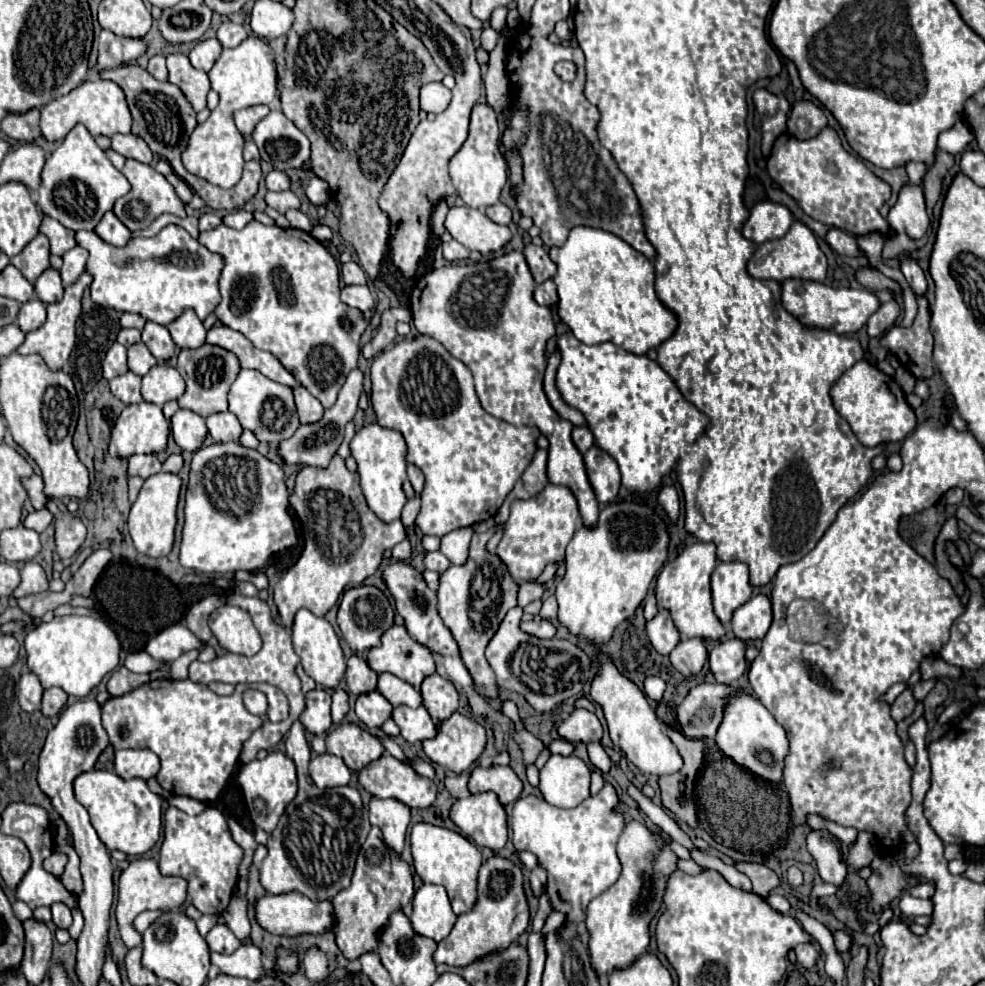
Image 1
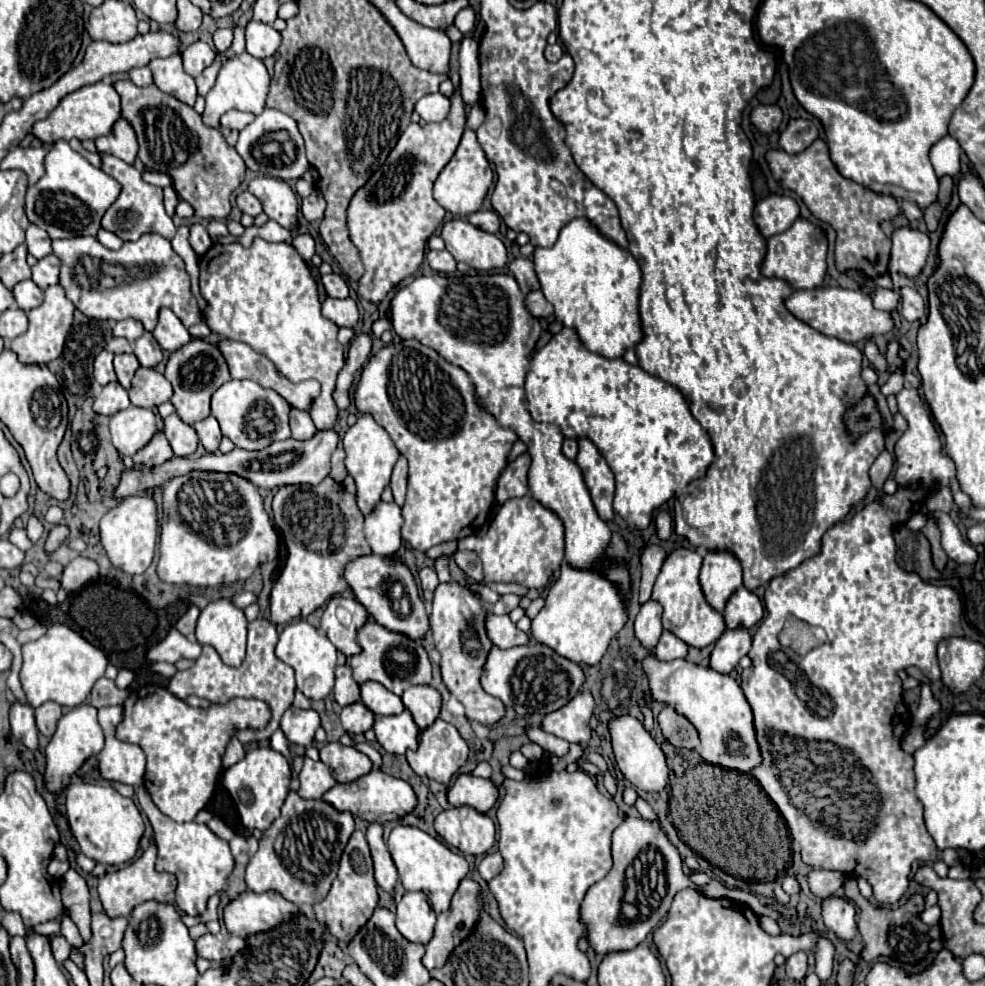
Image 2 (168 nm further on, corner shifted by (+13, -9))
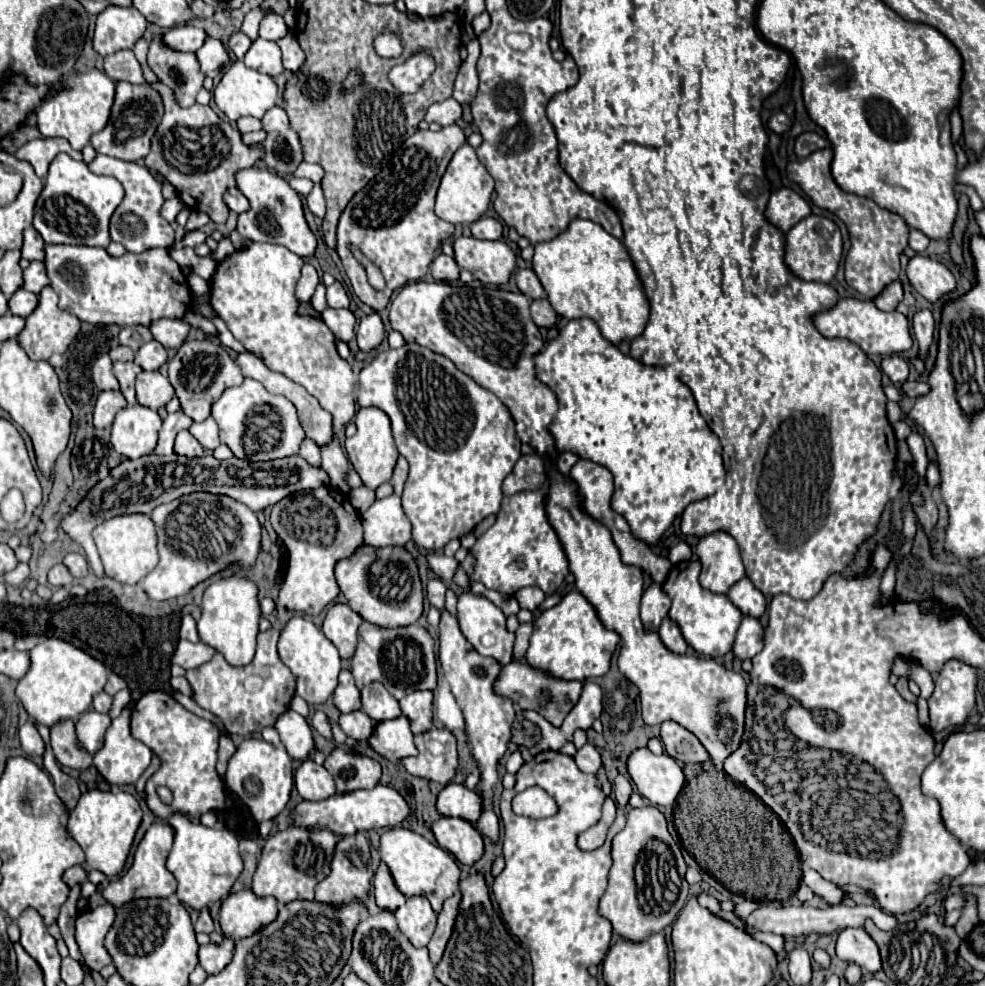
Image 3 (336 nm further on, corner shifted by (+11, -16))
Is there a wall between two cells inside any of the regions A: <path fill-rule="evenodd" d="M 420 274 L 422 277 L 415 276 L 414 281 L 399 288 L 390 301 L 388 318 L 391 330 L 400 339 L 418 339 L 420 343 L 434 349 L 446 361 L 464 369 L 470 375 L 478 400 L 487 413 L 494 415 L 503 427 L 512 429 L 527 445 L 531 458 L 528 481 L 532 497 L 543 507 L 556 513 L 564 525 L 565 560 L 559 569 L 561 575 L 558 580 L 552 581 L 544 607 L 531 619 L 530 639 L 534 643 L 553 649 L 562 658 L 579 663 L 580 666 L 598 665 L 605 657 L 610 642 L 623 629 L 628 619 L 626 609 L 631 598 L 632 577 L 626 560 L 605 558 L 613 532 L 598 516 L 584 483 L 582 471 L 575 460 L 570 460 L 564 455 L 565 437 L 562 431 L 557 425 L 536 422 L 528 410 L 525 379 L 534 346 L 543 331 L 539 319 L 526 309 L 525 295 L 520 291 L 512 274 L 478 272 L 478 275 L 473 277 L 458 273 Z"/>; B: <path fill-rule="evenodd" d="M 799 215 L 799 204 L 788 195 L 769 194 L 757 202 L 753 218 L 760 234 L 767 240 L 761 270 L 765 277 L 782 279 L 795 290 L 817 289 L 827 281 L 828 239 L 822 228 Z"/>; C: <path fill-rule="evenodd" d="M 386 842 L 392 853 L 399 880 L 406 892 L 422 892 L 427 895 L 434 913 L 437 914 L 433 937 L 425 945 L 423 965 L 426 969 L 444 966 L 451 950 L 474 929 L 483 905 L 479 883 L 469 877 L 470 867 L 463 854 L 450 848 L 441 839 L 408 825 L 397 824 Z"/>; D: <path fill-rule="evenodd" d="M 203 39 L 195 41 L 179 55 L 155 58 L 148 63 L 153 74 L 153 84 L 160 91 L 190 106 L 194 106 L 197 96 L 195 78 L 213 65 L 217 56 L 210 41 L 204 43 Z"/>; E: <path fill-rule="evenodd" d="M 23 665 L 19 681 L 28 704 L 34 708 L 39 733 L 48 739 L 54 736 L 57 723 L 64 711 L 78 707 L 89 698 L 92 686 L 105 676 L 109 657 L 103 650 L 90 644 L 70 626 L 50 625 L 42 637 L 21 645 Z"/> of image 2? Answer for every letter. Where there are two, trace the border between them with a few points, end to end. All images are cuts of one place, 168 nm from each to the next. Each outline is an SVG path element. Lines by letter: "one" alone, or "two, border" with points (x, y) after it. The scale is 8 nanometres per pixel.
A: two, border (564, 560), (573, 568), (593, 569), (600, 572), (618, 589), (626, 603)
B: two, border (798, 215), (792, 224), (783, 231), (774, 233), (767, 240)
C: two, border (468, 875), (458, 884), (450, 898), (449, 906), (437, 914)
D: two, border (181, 54), (183, 68), (194, 78)
E: two, border (34, 708), (43, 702), (51, 700), (57, 702), (64, 710)

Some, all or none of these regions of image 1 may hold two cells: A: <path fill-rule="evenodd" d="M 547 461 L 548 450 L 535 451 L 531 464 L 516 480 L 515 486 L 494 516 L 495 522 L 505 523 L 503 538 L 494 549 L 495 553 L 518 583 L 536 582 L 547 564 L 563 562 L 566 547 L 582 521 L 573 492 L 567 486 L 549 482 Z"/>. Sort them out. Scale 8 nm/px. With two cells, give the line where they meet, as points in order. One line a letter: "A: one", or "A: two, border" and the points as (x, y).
A: two, border (550, 483), (537, 495), (525, 500), (514, 500), (509, 506), (505, 522)

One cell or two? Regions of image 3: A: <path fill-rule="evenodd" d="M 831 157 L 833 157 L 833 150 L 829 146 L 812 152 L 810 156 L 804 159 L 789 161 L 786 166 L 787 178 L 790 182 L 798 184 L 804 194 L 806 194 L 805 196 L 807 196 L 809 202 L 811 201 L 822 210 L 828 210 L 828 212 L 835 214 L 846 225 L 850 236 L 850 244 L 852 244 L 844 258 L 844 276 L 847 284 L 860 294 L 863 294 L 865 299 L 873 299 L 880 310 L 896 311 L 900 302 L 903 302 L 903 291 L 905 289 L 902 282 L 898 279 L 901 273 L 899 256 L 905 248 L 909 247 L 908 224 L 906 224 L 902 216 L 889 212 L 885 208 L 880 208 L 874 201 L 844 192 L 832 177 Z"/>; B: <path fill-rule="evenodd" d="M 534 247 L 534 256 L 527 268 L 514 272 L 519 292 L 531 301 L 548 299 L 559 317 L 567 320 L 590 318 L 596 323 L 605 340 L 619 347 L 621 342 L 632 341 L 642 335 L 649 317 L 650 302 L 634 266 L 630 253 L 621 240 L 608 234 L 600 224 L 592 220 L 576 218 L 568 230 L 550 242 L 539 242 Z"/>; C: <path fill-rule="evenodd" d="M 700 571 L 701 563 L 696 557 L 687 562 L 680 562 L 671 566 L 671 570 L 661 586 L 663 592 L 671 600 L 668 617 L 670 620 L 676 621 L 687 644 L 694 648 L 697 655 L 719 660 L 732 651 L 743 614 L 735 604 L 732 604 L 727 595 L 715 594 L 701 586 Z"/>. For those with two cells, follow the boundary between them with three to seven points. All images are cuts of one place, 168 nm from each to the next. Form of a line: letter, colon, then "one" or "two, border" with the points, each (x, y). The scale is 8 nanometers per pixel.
A: two, border (898, 279), (890, 282), (873, 299)
B: two, border (529, 266), (541, 283), (547, 298)
C: one

